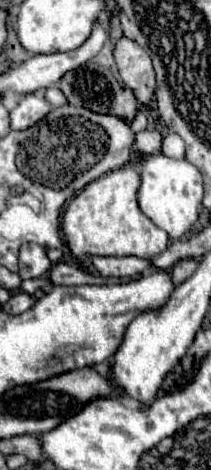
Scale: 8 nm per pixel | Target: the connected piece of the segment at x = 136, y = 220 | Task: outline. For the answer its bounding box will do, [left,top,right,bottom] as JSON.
[63,165,169,261]

